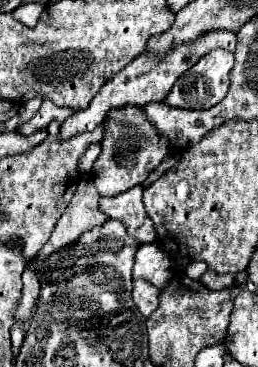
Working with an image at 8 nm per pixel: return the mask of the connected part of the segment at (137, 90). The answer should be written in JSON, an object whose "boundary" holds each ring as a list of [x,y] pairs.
{"boundary":[[[211,30],[211,32],[205,32],[201,38],[189,42],[189,44],[177,44],[177,46],[173,46],[163,56],[155,56],[155,54],[149,54],[149,52],[137,56],[117,76],[113,76],[109,82],[105,82],[105,86],[99,90],[99,94],[91,100],[89,108],[75,112],[71,118],[67,118],[61,124],[61,134],[59,136],[61,138],[71,138],[75,134],[95,130],[105,120],[105,114],[109,112],[109,108],[115,108],[115,106],[127,106],[127,104],[145,106],[145,102],[163,102],[167,98],[169,90],[173,88],[173,82],[185,70],[189,70],[193,64],[197,64],[203,54],[207,54],[209,50],[215,50],[215,48],[235,50],[235,44],[237,44],[235,32],[229,32],[229,30]]]}

